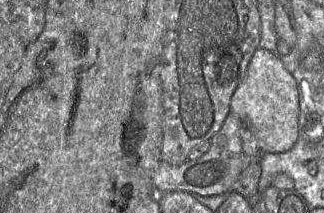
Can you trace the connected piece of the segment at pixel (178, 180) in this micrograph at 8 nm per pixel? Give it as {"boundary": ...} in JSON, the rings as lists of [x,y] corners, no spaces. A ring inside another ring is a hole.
{"boundary":[[[232,112],[227,115],[222,127],[210,141],[209,150],[197,159],[188,159],[180,165],[172,165],[161,160],[153,176],[153,186],[157,195],[168,191],[187,191],[211,196],[234,191],[241,172],[253,160],[259,160],[263,155],[251,130]]]}

